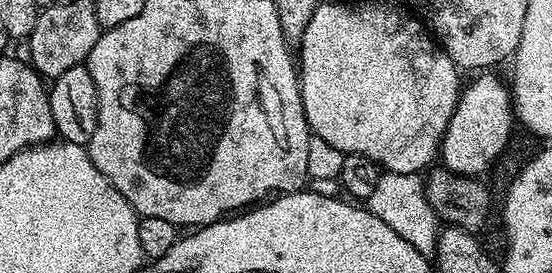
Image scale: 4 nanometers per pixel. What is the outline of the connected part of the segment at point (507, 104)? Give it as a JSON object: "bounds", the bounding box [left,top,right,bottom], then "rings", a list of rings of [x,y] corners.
{"bounds":[441,74,515,177],"rings":[[[479,74],[471,85],[464,87],[459,93],[459,101],[455,107],[453,118],[449,122],[447,132],[443,135],[441,145],[441,164],[459,176],[482,177],[490,173],[495,160],[506,150],[513,139],[511,127],[515,124],[515,116],[511,113],[511,96],[507,88],[495,74]]]}

